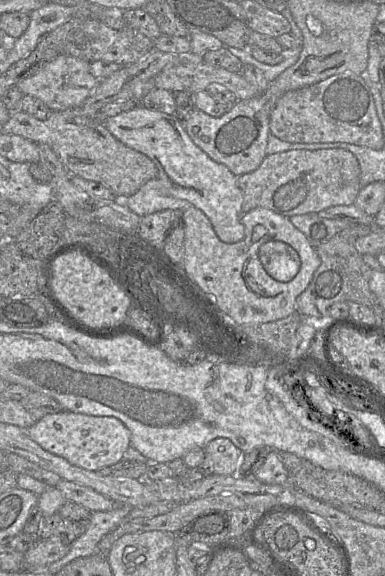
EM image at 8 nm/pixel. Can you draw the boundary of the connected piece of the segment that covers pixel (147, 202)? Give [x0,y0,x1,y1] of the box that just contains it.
[117,177,192,217]

